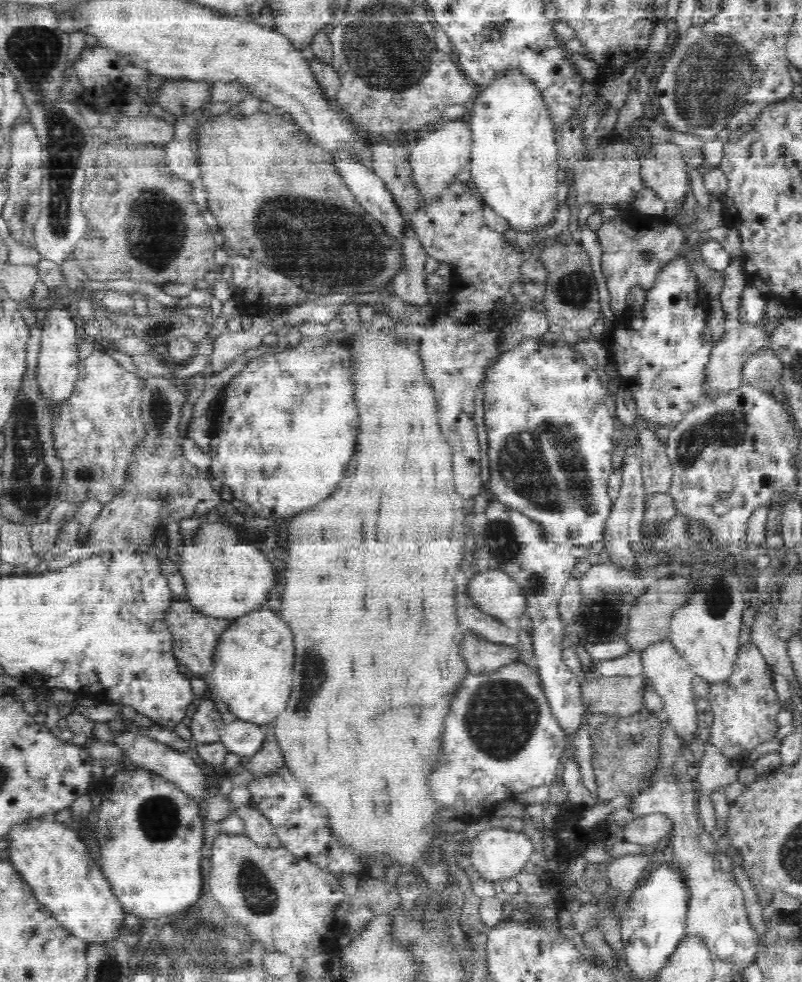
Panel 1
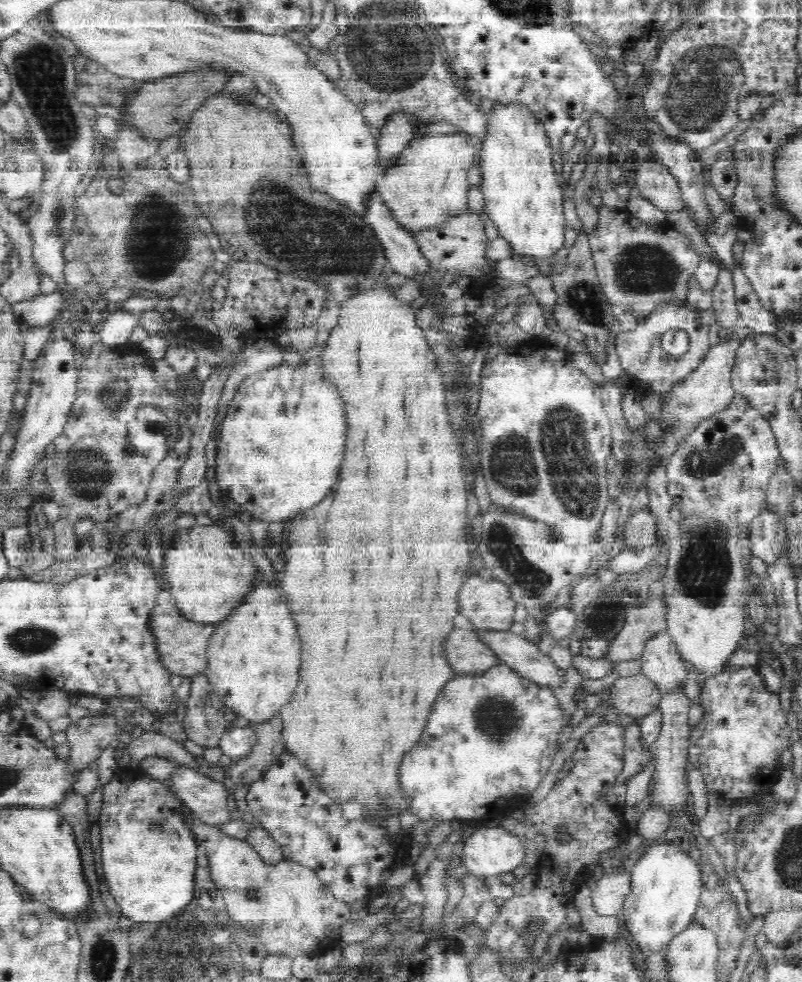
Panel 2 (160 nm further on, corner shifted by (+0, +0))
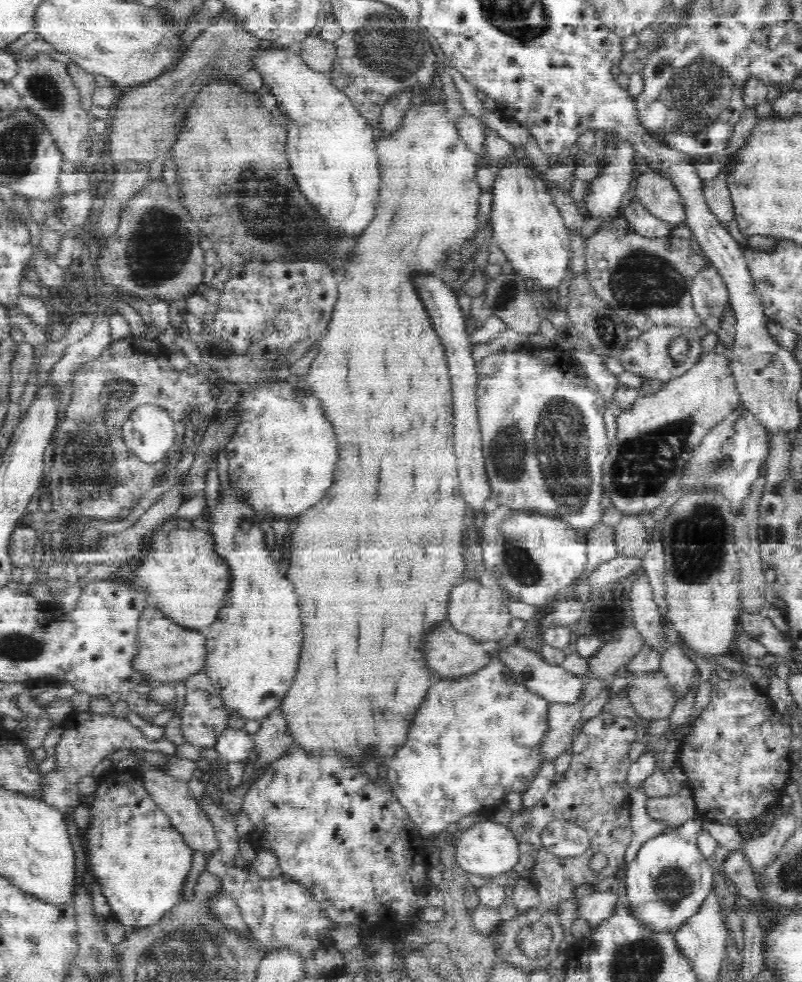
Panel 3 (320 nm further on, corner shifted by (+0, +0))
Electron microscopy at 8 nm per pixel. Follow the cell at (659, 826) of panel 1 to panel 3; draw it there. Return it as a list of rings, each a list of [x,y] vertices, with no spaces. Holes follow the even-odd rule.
[[[687,787],[675,796],[648,799],[647,811],[652,822],[664,823],[669,829],[698,819],[696,800]]]

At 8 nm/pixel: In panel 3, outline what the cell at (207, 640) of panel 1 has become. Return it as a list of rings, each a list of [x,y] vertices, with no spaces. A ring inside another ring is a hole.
[[[152,600],[151,605],[143,612],[139,632],[142,648],[141,655],[136,661],[136,668],[140,668],[143,674],[148,674],[157,684],[174,684],[198,671],[205,670],[207,658],[205,633],[178,624],[177,621],[169,618],[168,613],[157,602]]]

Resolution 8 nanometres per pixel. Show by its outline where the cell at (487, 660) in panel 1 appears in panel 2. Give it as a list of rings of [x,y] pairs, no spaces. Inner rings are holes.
[[[455,628],[446,642],[450,664],[460,675],[481,675],[490,668],[502,663],[498,654],[494,653],[479,636],[468,629]]]

